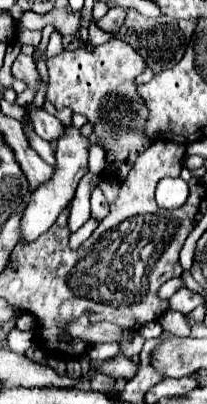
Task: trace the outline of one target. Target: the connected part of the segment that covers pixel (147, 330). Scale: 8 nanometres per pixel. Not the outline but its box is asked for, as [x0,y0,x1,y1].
[139,321,163,339]

